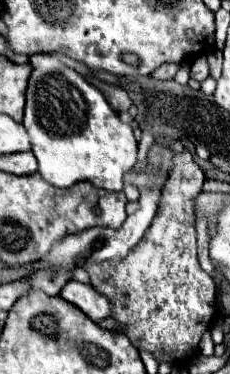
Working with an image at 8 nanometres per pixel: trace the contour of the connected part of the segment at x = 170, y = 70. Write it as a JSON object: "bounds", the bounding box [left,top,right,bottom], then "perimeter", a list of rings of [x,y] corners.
{"bounds":[151,64,179,80],"perimeter":[[[163,64],[163,66],[159,66],[151,76],[153,76],[155,80],[173,80],[177,70],[179,70],[179,66],[175,66],[175,64]]]}

